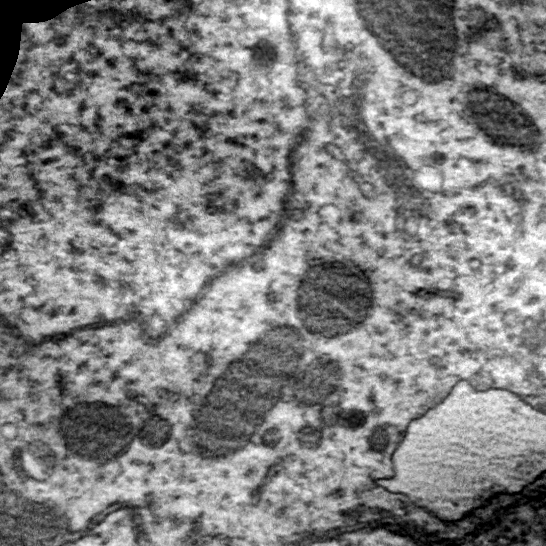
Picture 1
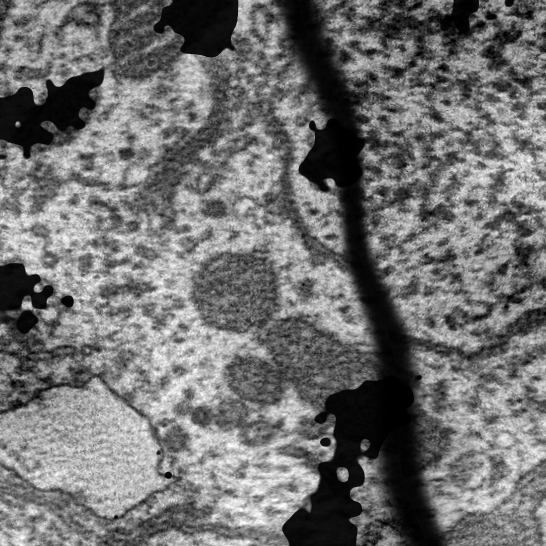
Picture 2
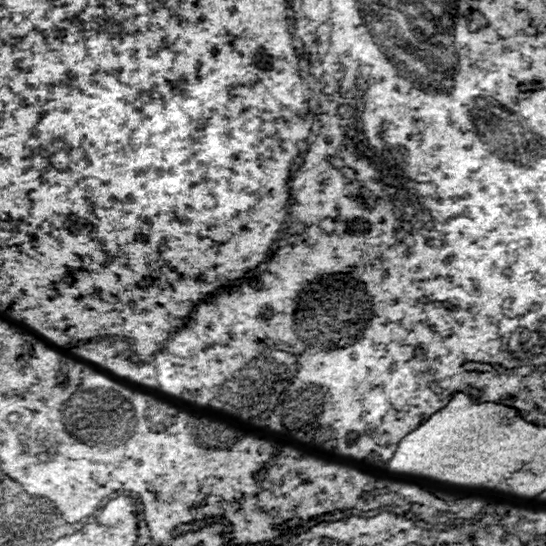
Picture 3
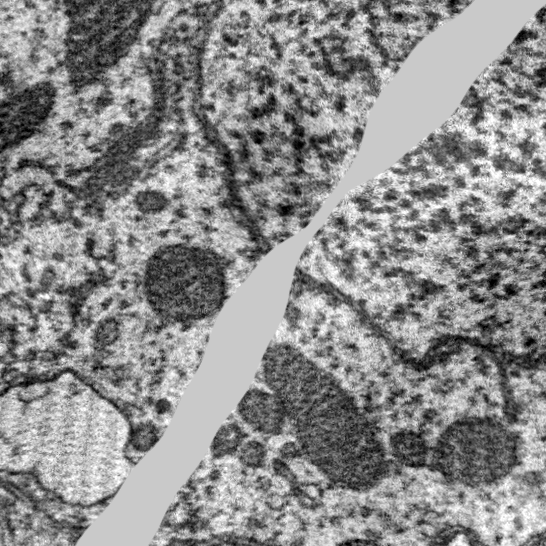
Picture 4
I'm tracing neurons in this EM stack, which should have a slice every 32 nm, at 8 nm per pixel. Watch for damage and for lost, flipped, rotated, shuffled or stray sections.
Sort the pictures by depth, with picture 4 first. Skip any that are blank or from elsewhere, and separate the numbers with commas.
4, 3, 2, 1

